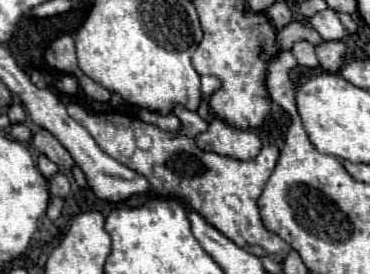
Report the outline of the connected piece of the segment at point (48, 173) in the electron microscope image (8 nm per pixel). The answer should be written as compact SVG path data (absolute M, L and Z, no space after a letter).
M41 154L41 156L39 156L37 166L39 166L41 174L45 174L45 178L51 178L53 174L57 174L57 172L59 172L59 166L57 166L55 162L51 162L51 160L49 160L45 154Z

